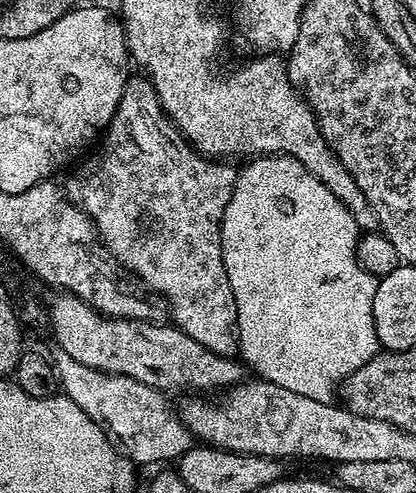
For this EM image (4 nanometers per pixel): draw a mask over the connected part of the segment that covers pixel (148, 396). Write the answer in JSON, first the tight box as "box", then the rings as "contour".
{"box":[50,349,194,465],"contour":[[[56,349],[53,352],[50,358],[52,367],[56,370],[59,390],[67,395],[70,401],[74,401],[74,405],[78,405],[78,409],[82,409],[86,417],[93,419],[113,440],[118,441],[119,450],[127,455],[133,464],[162,463],[158,465],[168,465],[180,459],[182,453],[186,453],[194,446],[191,432],[188,431],[179,414],[174,409],[172,412],[172,407],[168,404],[169,396],[165,392],[156,391],[150,385],[142,385],[142,381],[134,381],[130,377],[90,369],[90,365],[82,365],[79,361],[74,361],[74,357],[70,357],[70,353],[65,351]]]}

